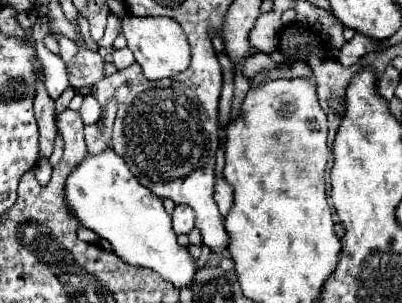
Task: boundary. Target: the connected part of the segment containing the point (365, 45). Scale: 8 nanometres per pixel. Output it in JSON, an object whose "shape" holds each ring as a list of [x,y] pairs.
{"shape":[[[356,33],[356,35],[354,35],[350,41],[346,41],[344,47],[340,49],[340,57],[338,57],[338,61],[340,61],[342,65],[354,65],[364,53],[368,53],[368,51],[376,51],[376,49],[378,49],[378,47],[376,47],[374,39]]]}

